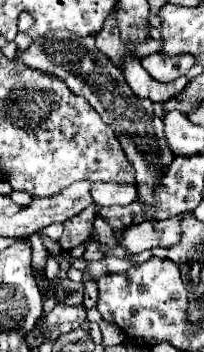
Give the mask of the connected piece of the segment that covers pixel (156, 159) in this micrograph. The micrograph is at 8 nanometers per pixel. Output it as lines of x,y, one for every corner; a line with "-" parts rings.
58,30
58,34
36,38
30,48
18,52
16,58
30,68
38,68
42,72
58,76
74,94
90,102
90,106
102,116
102,120
112,126
126,158
134,166
138,198
142,200
142,204
154,208
154,190
158,188
168,162
172,162
174,158
164,136
164,122
154,114
154,102
148,98
138,98
130,90
122,72
106,56
102,56
102,52
98,52
94,38
78,38
72,32

